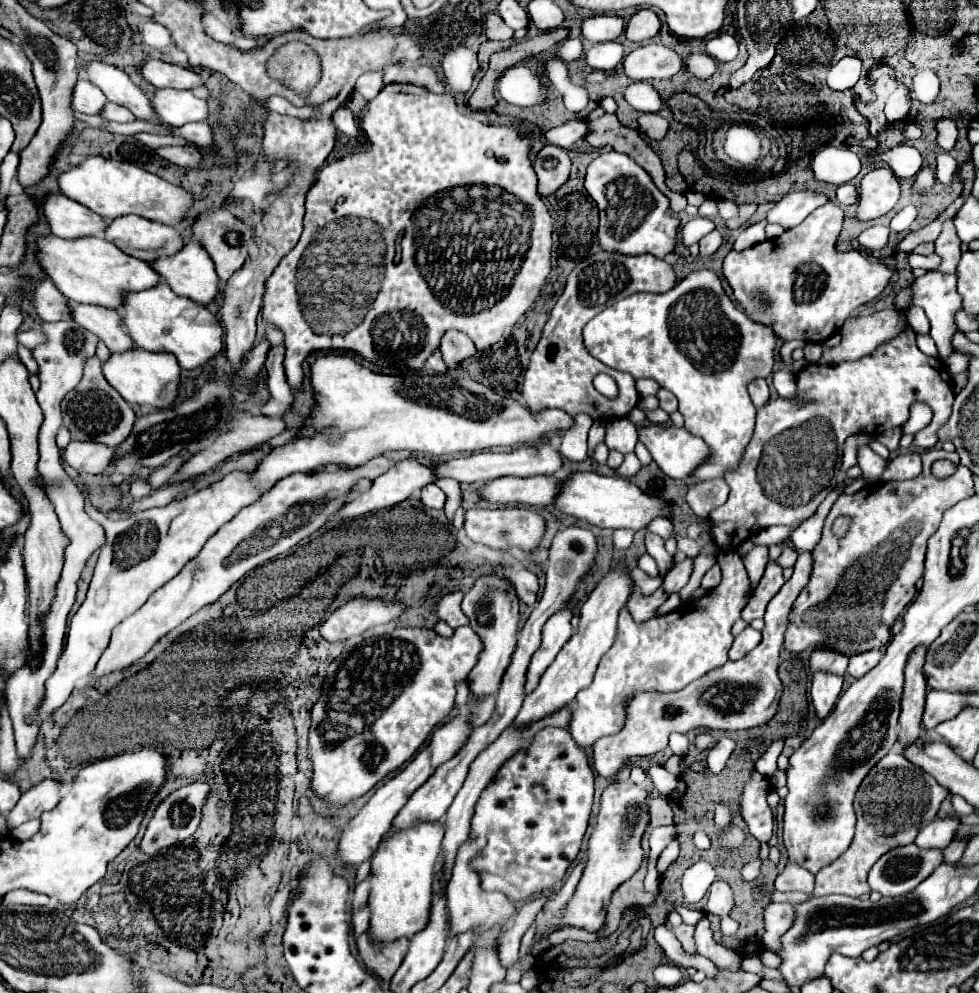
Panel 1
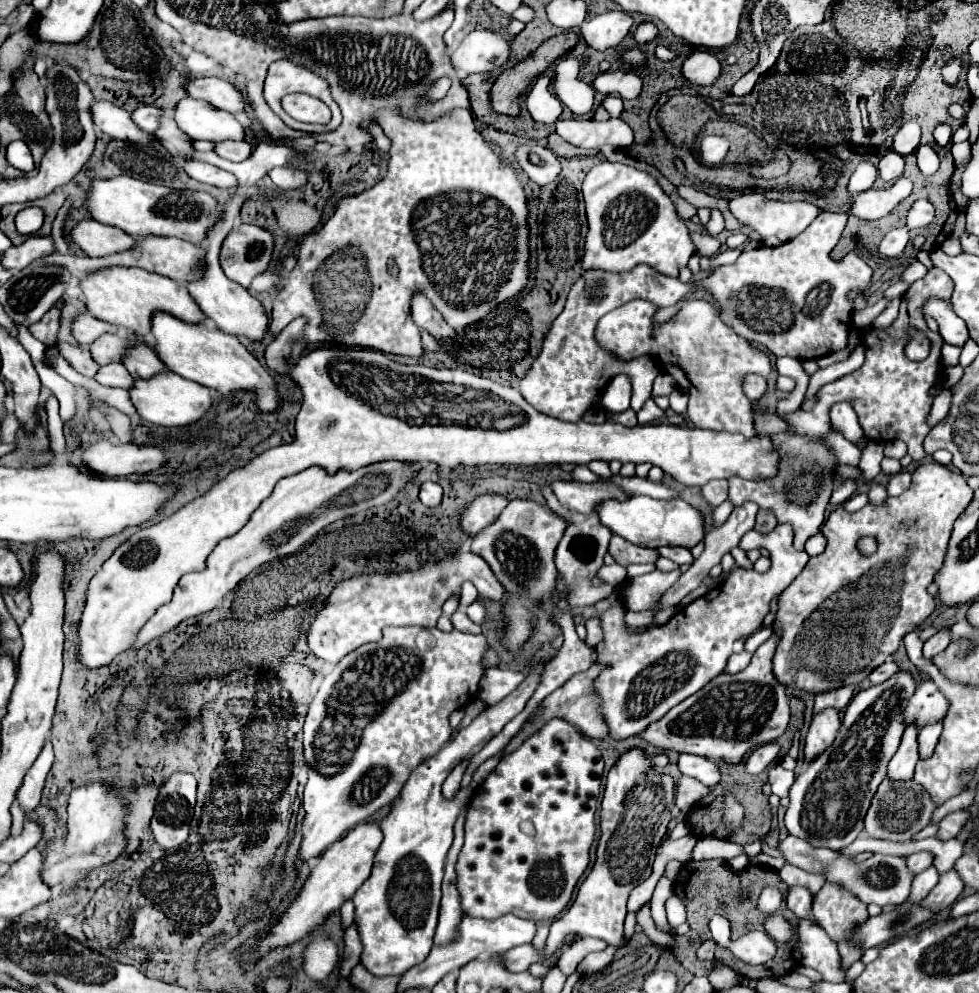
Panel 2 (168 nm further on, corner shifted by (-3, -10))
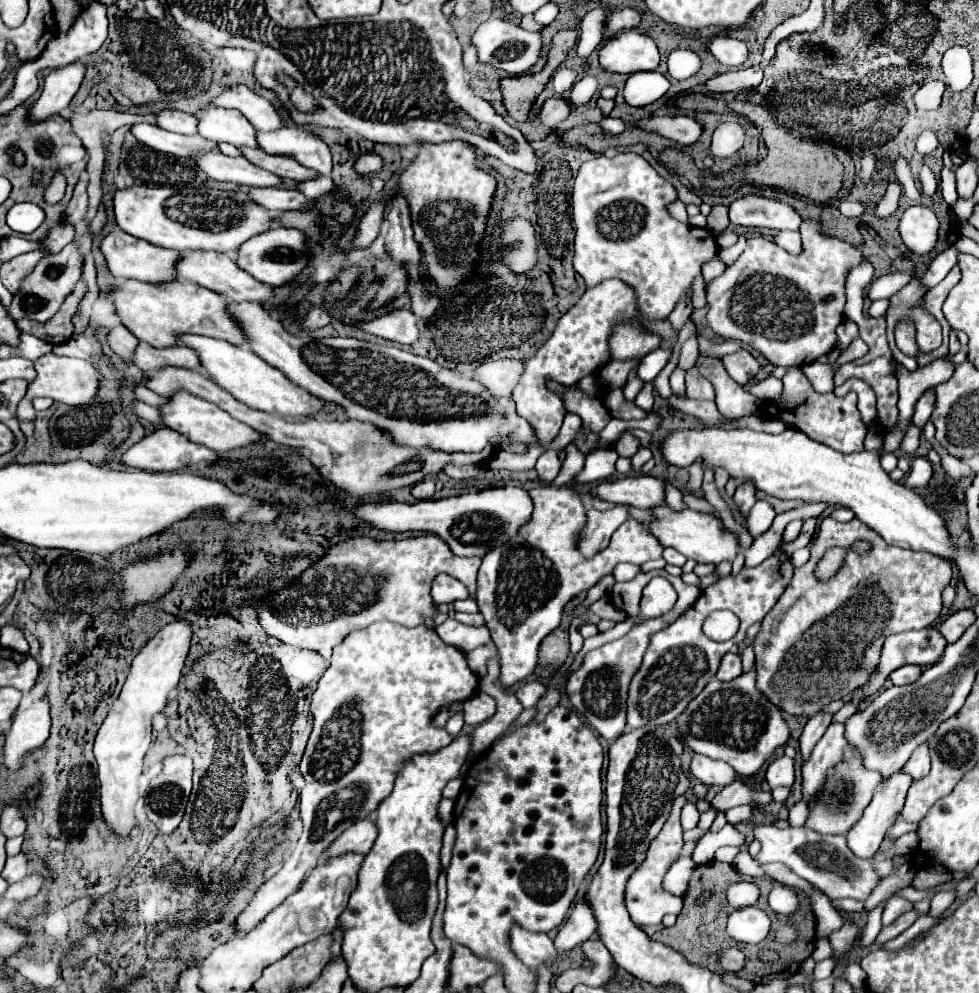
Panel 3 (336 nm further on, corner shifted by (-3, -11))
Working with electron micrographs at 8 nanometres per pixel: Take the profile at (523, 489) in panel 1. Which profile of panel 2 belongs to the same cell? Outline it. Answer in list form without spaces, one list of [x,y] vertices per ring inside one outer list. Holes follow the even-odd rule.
[[[555,481],[551,485],[555,497],[561,505],[565,505],[571,511],[577,511],[581,515],[589,515],[595,511],[595,505],[599,505],[605,499],[625,499],[627,495],[609,481],[599,483],[579,483],[579,481]]]

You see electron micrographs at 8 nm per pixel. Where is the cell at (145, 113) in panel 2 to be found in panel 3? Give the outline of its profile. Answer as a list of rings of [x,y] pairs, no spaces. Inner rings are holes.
[[[179,110],[159,112],[157,126],[171,130],[171,132],[181,132],[181,134],[197,134],[197,118],[193,114],[179,112]]]

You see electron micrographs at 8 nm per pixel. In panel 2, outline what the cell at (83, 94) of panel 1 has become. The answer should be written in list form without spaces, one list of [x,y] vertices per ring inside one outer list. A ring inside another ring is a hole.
[[[93,101],[91,117],[93,117],[93,123],[99,127],[99,131],[103,131],[113,139],[127,139],[135,143],[149,143],[155,139],[151,133],[143,133],[131,121],[127,111],[117,107],[111,101]]]

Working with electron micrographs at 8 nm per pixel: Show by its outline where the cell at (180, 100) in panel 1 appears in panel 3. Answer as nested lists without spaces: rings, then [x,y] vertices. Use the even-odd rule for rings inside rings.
[[[207,108],[199,118],[199,134],[203,138],[215,140],[215,142],[229,142],[233,146],[257,146],[257,130],[253,124],[239,112],[239,110],[227,110],[227,108]]]

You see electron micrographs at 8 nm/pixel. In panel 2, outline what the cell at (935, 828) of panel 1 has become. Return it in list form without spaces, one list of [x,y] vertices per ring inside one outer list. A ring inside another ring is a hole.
[[[919,851],[919,853],[913,853],[907,857],[907,863],[909,863],[909,869],[913,873],[921,873],[925,869],[929,869],[933,865],[933,853],[929,851]]]

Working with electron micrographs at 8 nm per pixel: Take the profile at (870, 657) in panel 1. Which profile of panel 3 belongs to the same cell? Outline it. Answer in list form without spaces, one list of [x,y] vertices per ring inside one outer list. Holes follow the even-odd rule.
[[[901,666],[895,672],[891,672],[889,680],[895,686],[905,686],[905,684],[913,684],[921,676],[921,672],[923,672],[921,666]]]

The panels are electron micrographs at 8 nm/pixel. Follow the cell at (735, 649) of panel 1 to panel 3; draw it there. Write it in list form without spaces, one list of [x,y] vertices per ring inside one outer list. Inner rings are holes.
[[[729,652],[729,654],[725,654],[715,678],[721,680],[721,682],[729,682],[729,680],[733,680],[737,676],[741,676],[741,656]]]

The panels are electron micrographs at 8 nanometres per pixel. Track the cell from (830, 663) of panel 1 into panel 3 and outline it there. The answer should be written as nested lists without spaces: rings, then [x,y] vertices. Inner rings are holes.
[[[815,714],[813,718],[809,718],[809,722],[805,724],[803,728],[803,734],[799,738],[799,744],[801,744],[801,756],[803,756],[803,762],[809,760],[809,754],[813,750],[813,746],[821,740],[821,736],[825,734],[827,726],[831,722],[831,714]]]

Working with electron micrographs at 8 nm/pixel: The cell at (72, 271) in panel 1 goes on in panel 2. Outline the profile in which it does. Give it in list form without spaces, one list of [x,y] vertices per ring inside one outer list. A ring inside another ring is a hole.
[[[105,267],[95,273],[89,273],[81,279],[81,291],[83,291],[85,307],[93,317],[135,331],[139,335],[149,333],[149,319],[151,313],[155,311],[167,311],[173,313],[175,317],[181,317],[183,321],[193,321],[193,323],[205,319],[205,315],[201,313],[201,309],[197,307],[197,303],[191,299],[189,291],[181,283],[137,267]]]

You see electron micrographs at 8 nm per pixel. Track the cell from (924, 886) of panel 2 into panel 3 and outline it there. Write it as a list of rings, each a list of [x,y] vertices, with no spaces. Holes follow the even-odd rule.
[[[893,896],[885,902],[883,906],[883,926],[889,926],[895,918],[899,918],[901,914],[909,912],[913,908],[913,904],[901,896]]]

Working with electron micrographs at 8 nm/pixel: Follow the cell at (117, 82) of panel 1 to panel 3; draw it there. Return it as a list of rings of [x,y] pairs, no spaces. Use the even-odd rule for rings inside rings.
[[[209,152],[195,156],[197,166],[213,180],[227,180],[249,188],[277,188],[281,178],[269,170],[251,164],[247,158],[231,158],[221,152]]]

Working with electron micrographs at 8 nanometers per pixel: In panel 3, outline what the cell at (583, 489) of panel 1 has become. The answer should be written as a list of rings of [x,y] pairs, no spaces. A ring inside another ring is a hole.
[[[667,504],[659,506],[653,510],[655,520],[645,526],[663,546],[671,546],[679,550],[685,558],[693,558],[695,562],[705,562],[705,564],[719,564],[723,560],[733,562],[735,556],[739,554],[739,542],[733,532],[729,532],[721,518],[713,514],[701,514],[695,510],[683,510],[683,512],[673,512]]]

